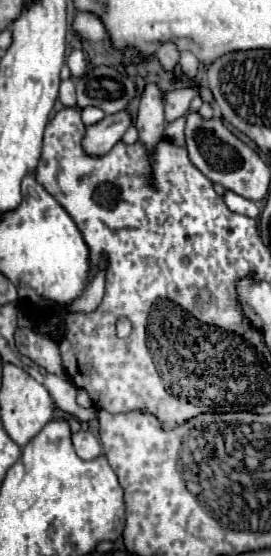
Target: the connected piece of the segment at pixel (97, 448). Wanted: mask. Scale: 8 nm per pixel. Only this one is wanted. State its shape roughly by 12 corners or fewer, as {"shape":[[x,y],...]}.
{"shape":[[89,430],[73,434],[81,460],[101,456],[101,444]]}

